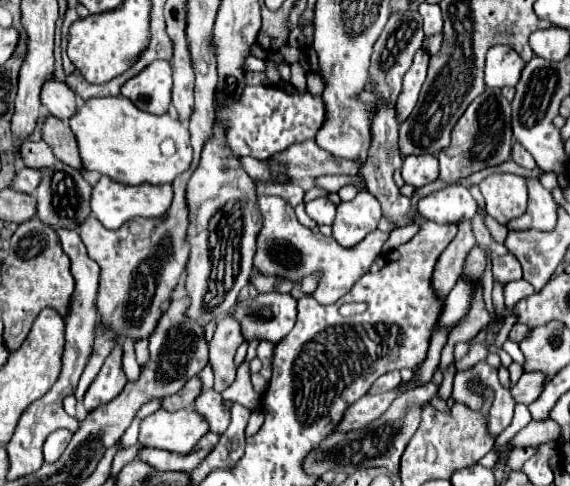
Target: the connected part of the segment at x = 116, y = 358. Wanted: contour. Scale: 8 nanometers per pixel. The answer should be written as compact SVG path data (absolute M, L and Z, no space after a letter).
M117 344L111 354L105 358L97 378L91 382L87 394L85 394L85 408L93 410L99 404L107 404L109 400L113 400L123 386L127 384L123 366L121 366L121 358L123 358L123 348Z

